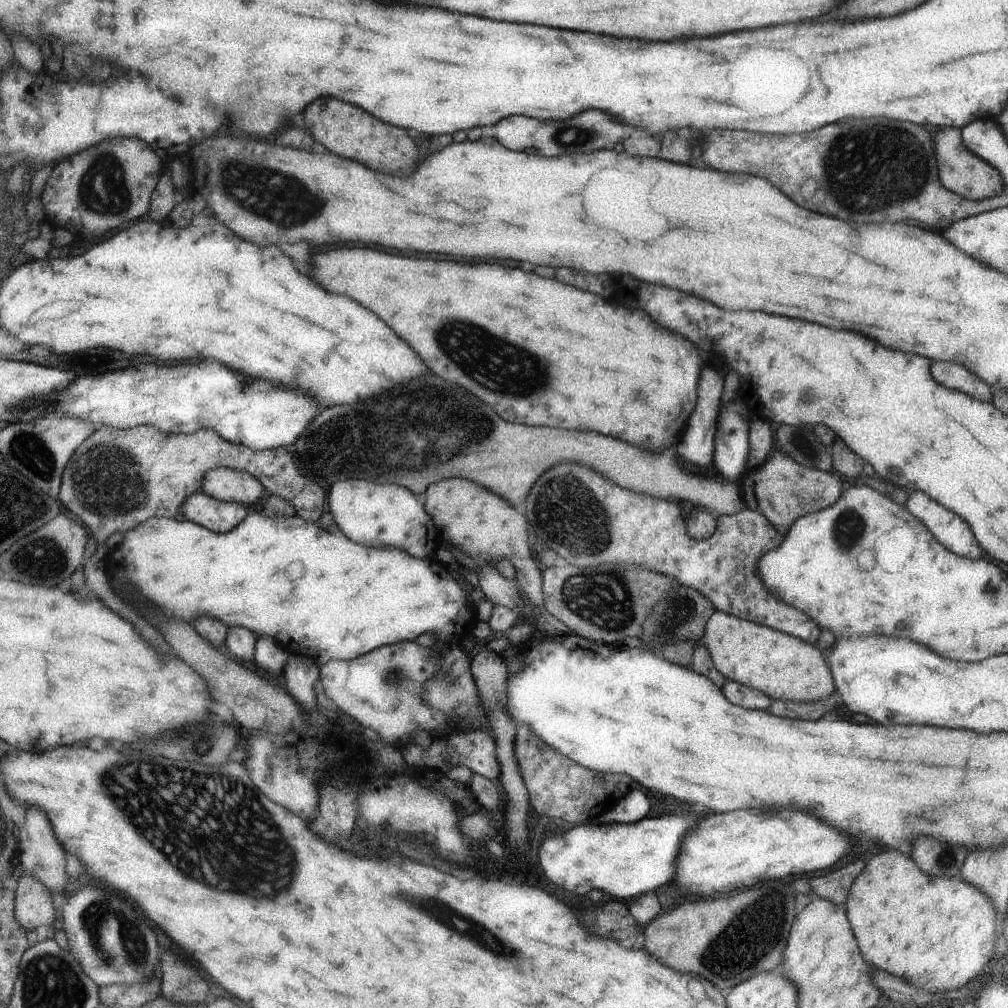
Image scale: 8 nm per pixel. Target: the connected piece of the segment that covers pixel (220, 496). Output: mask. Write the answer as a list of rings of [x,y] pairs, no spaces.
[[[213,468],[203,480],[203,493],[223,502],[251,505],[262,496],[262,483],[245,471]]]

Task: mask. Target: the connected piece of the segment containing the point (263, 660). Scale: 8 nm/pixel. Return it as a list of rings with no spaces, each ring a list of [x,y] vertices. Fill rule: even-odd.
[[[258,636],[254,646],[254,666],[276,678],[284,671],[287,664],[288,652],[269,636]]]

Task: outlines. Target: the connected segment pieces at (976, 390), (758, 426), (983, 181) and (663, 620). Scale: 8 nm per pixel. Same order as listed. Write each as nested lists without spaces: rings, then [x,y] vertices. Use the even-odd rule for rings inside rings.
[[[935,362],[931,364],[931,376],[935,376],[935,380],[939,380],[939,384],[947,388],[967,392],[969,396],[975,396],[975,398],[983,398],[983,402],[985,400],[991,402],[990,386],[959,364]]]
[[[751,418],[748,426],[749,450],[747,450],[747,468],[757,468],[761,466],[773,450],[774,433],[769,430],[769,426],[759,420]]]
[[[941,128],[935,134],[935,152],[938,152],[939,182],[943,188],[967,200],[991,198],[1003,192],[1005,187],[1002,174],[993,165],[987,164],[982,157],[975,156],[975,153],[970,151],[963,142],[962,129]]]
[[[679,586],[663,592],[661,598],[651,606],[650,611],[643,621],[641,630],[641,648],[657,653],[659,644],[667,644],[671,640],[688,640],[697,643],[705,634],[707,619],[714,614],[716,608],[711,601],[703,596],[699,589]]]

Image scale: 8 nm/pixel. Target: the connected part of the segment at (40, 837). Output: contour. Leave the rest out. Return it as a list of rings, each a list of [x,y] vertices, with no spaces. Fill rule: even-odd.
[[[35,806],[28,808],[25,822],[19,826],[18,830],[20,833],[20,850],[17,860],[23,866],[24,874],[35,876],[39,882],[43,882],[60,899],[69,878],[67,852],[63,848],[63,844],[59,842],[55,830],[53,830],[53,824],[47,818],[47,812],[43,812]]]

